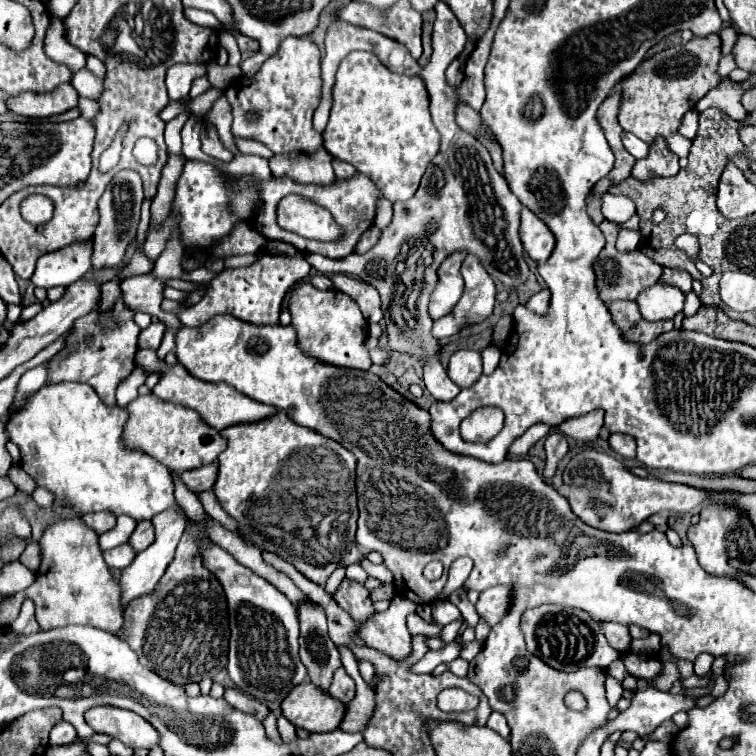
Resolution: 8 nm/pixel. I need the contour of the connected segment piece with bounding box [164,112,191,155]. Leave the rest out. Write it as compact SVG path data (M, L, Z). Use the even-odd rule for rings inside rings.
M184 112L178 115L175 119L166 123L164 138L169 153L175 155L182 154L182 141L180 132L182 126L184 126L190 115L190 112Z

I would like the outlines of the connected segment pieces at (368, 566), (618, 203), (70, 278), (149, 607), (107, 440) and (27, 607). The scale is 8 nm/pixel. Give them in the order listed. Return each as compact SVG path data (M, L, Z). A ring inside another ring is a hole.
M364 560L364 564L362 564L362 568L368 572L368 576L372 576L372 578L378 578L380 582L384 582L384 584L392 584L394 582L394 576L392 576L392 572L382 564L382 566L374 566L370 560Z
M604 194L602 214L604 214L604 218L610 220L610 222L624 224L626 220L630 220L630 218L636 214L636 208L634 208L632 200L628 200L628 198L624 198L624 196Z
M70 244L68 248L48 252L40 256L36 264L36 272L30 278L38 288L52 288L52 286L68 286L82 278L90 268L92 244Z
M194 526L184 534L176 548L176 556L160 578L156 590L128 604L124 610L124 628L116 634L130 644L142 666L178 686L214 678L216 670L220 666L224 668L228 662L230 628L224 592L216 578L202 566L196 536L206 536L200 526Z
M52 384L30 396L26 406L8 418L6 426L10 440L18 444L22 452L22 470L36 482L36 486L42 486L54 494L52 510L60 518L74 518L78 514L104 510L114 516L126 514L134 520L150 520L168 508L178 508L174 498L174 482L168 468L160 462L144 456L142 452L128 452L122 446L120 436L126 422L126 408L108 408L86 384Z
M28 598L24 600L24 604L21 606L20 614L13 622L12 630L16 632L22 632L22 634L32 634L38 630L38 622L34 618L34 602ZM26 628L26 630L24 630Z

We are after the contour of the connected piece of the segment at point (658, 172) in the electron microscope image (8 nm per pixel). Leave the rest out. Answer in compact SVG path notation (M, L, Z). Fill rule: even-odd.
M654 140L646 158L636 160L632 176L638 180L648 180L652 176L672 176L678 172L678 156L672 154L664 140Z

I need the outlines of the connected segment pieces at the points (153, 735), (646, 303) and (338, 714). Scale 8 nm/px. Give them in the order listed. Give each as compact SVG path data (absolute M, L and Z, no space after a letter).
M96 706L86 712L86 722L94 728L94 732L118 738L120 742L124 742L134 750L136 748L150 750L160 744L160 732L136 712Z
M656 282L654 286L648 286L638 294L636 304L646 320L656 322L674 318L684 306L684 292L680 292L680 288L676 286Z
M304 682L282 700L282 714L308 732L332 732L344 716L344 704L320 692L314 684Z

